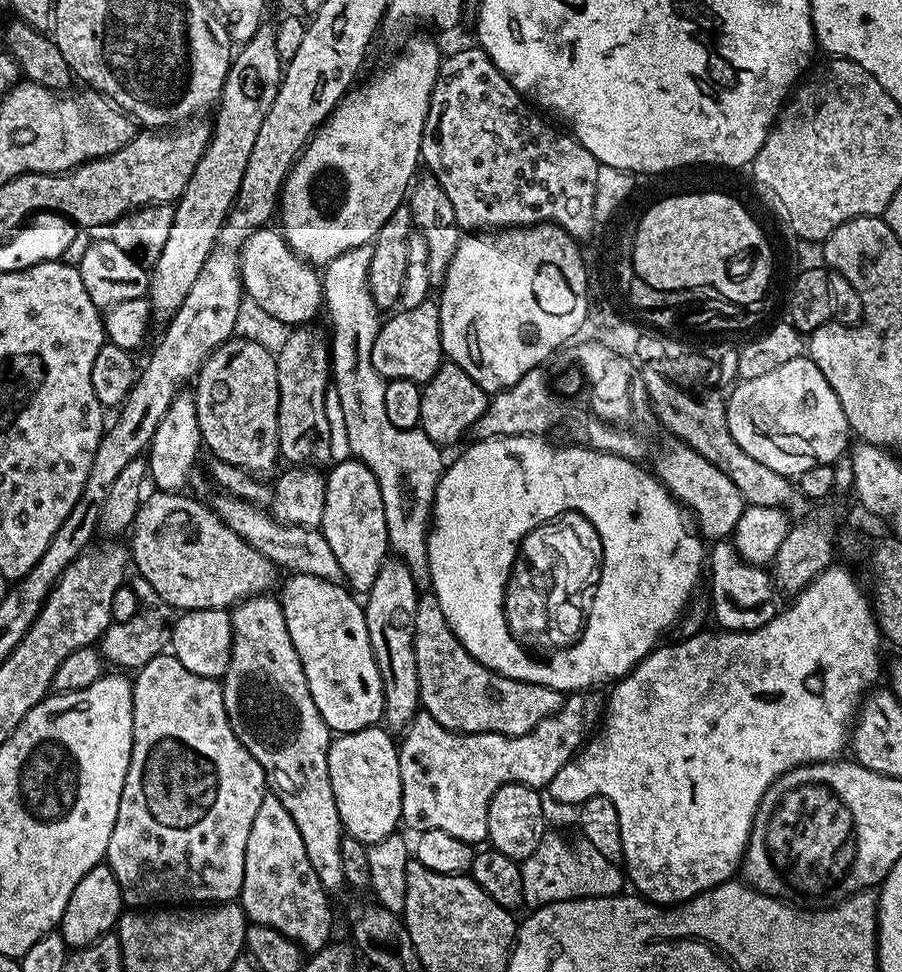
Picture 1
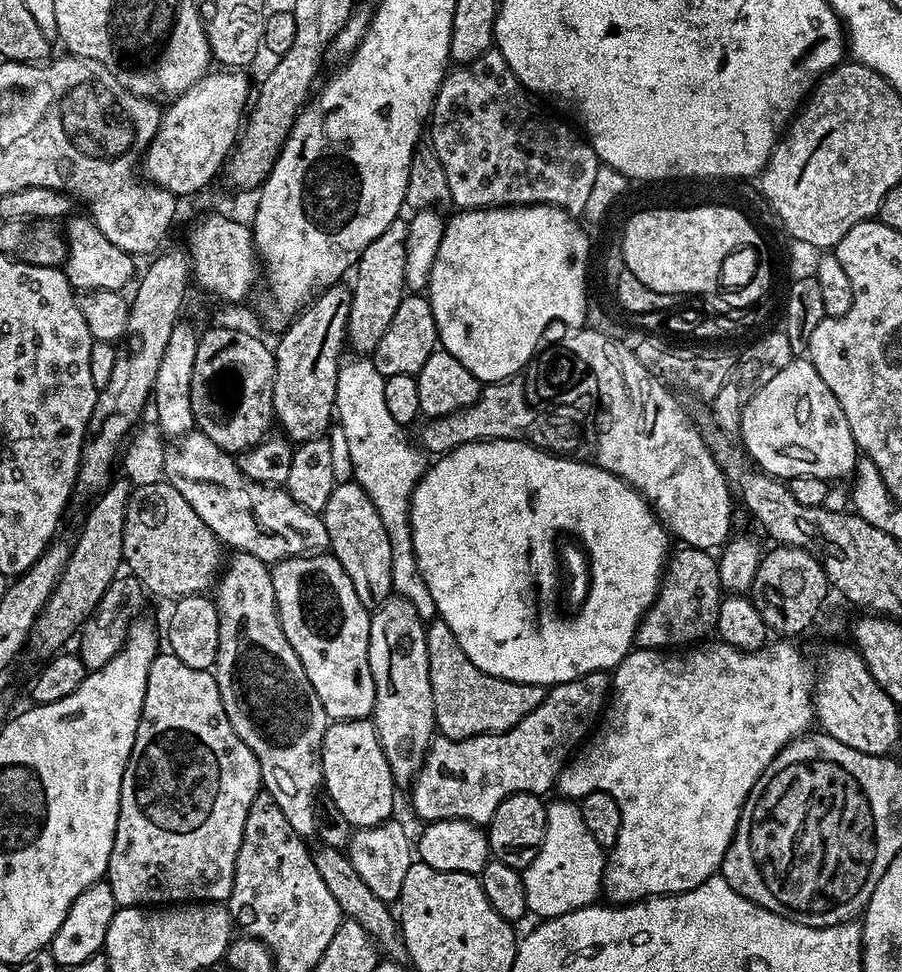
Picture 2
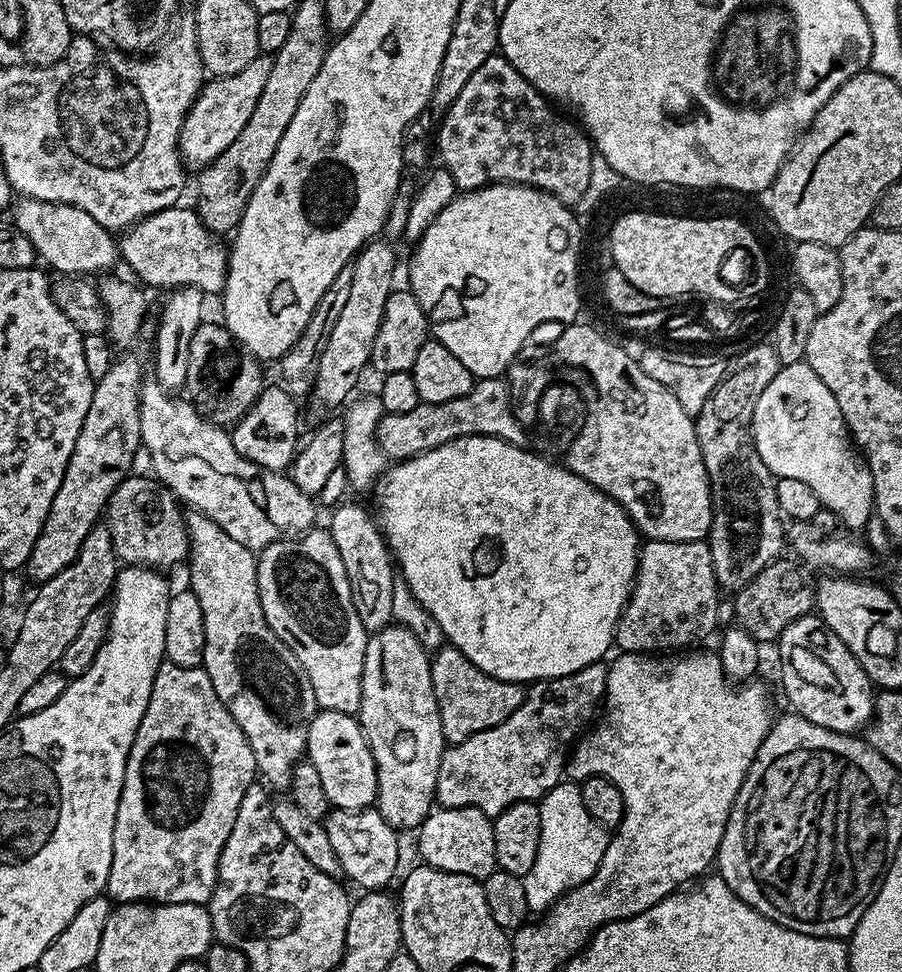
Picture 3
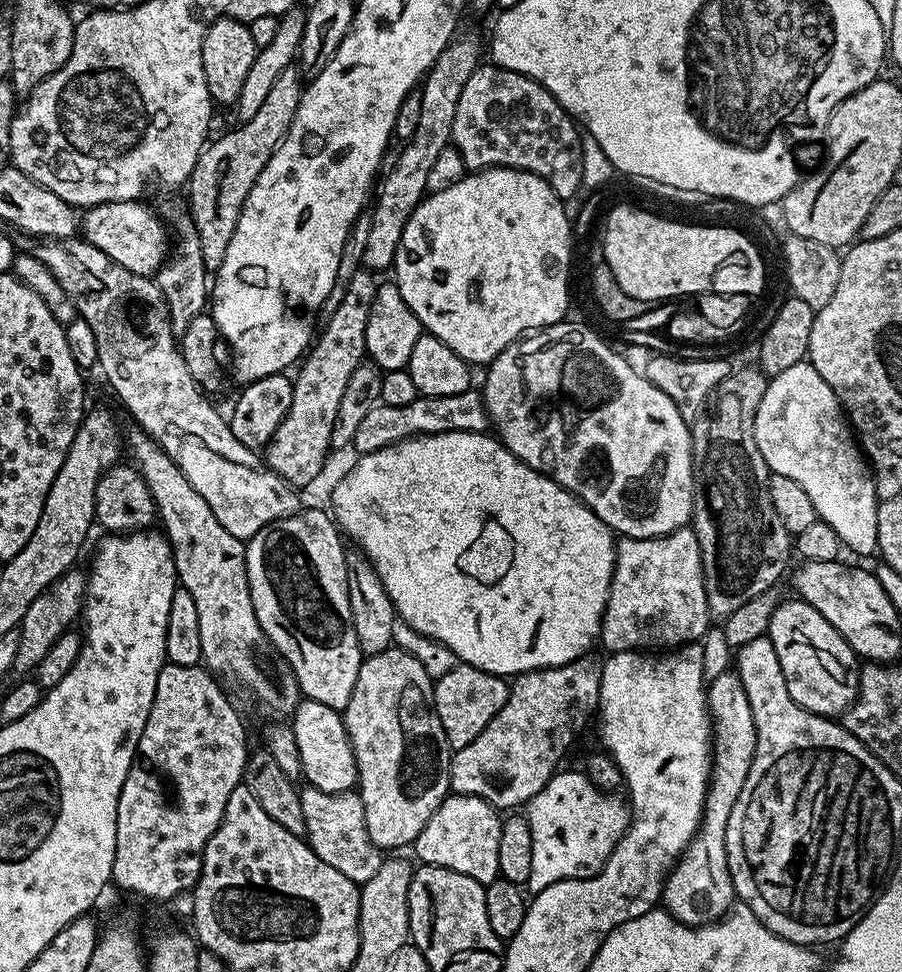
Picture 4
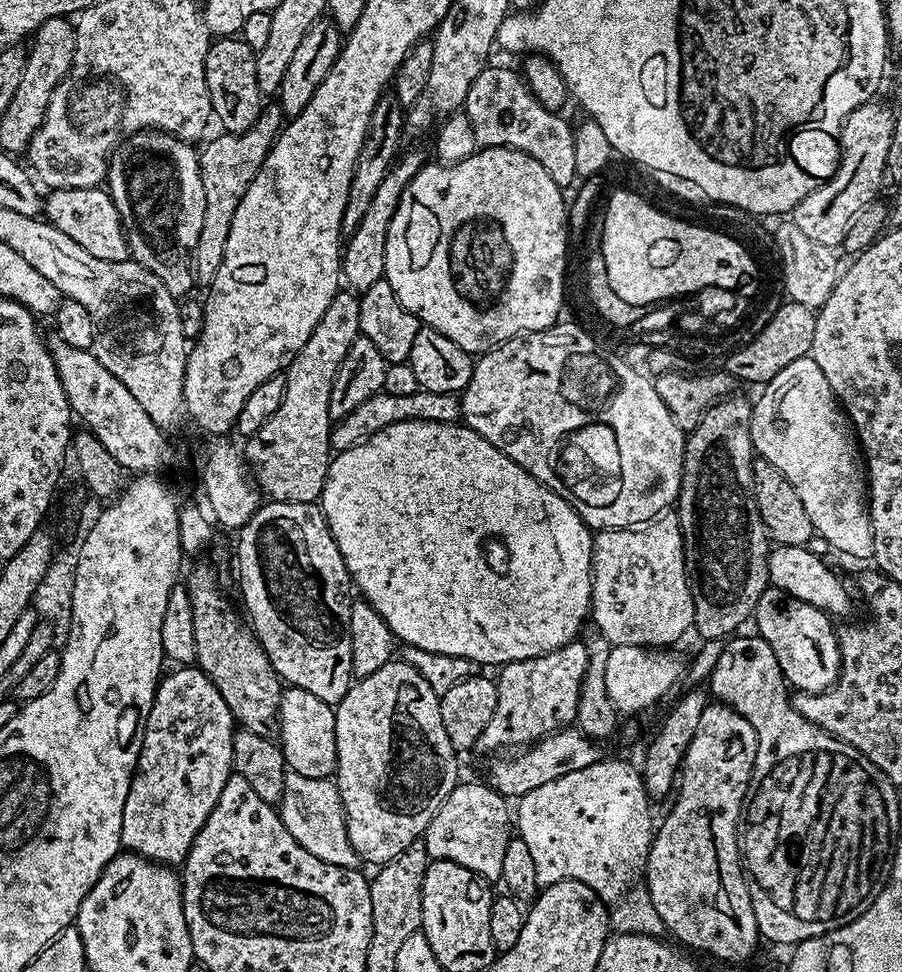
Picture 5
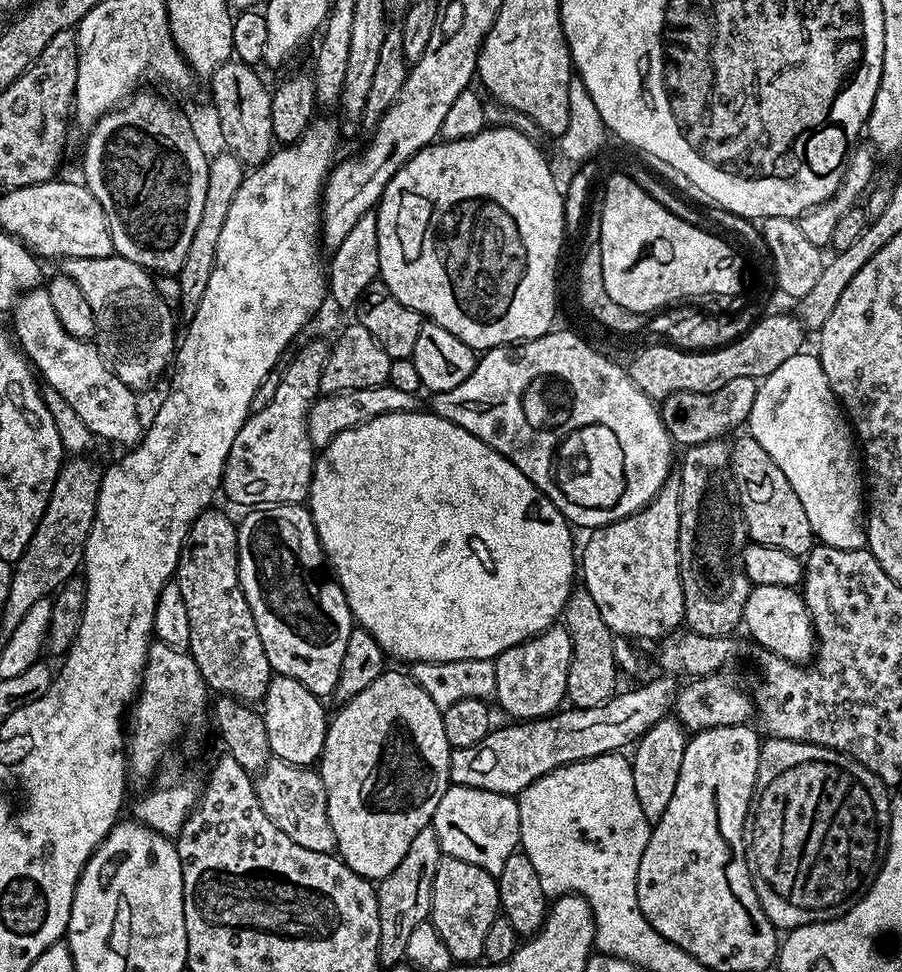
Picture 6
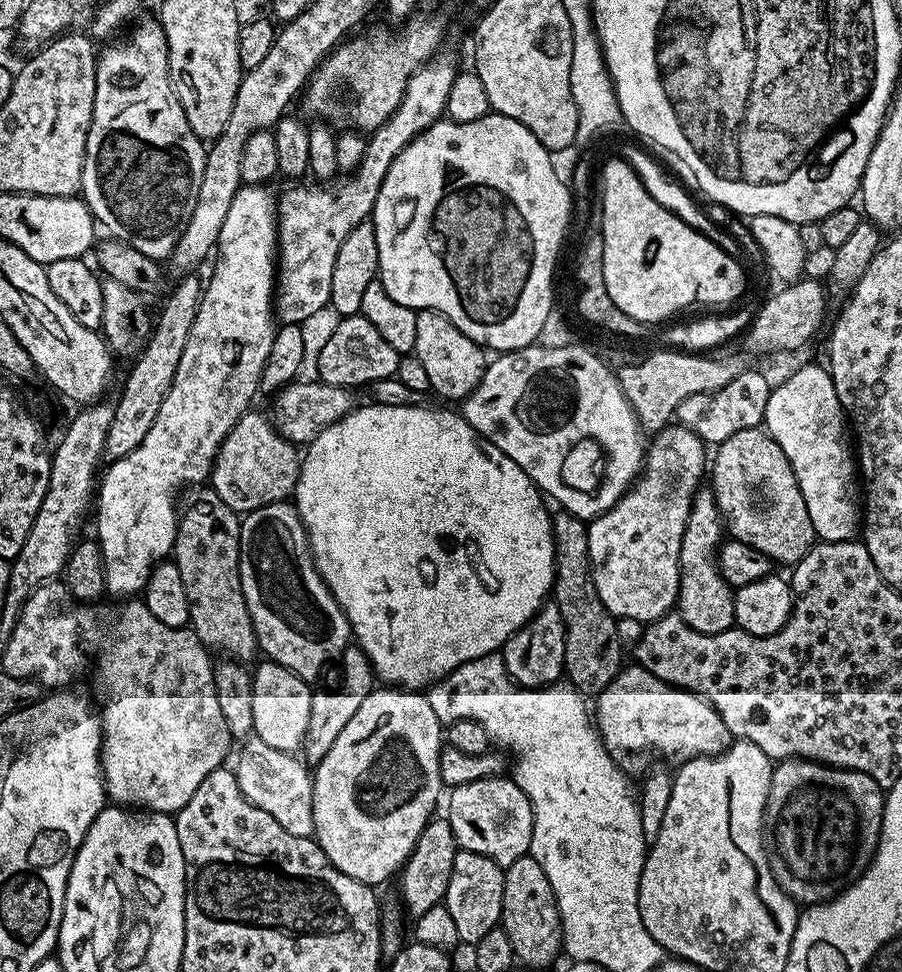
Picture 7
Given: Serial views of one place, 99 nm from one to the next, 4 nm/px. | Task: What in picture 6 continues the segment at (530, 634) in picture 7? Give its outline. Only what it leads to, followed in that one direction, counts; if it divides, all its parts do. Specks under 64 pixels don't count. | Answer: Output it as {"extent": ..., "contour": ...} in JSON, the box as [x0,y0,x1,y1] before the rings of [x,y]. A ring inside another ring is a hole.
{"extent":[494,626,572,722],"contour":[[[563,626],[547,628],[530,640],[523,640],[518,646],[510,646],[502,655],[497,656],[496,691],[494,700],[513,721],[527,722],[550,716],[565,703],[566,674],[570,674],[572,643],[570,634]]]}

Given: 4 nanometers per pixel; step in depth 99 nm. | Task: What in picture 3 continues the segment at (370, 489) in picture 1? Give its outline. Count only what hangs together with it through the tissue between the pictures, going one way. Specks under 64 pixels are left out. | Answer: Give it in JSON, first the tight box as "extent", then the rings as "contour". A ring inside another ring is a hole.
{"extent":[330,502,398,634],"contour":[[[341,502],[331,509],[332,524],[330,531],[334,538],[334,546],[338,546],[338,555],[342,557],[342,566],[346,566],[346,578],[350,578],[350,594],[354,598],[354,610],[358,610],[358,619],[369,634],[381,632],[383,628],[393,623],[390,605],[394,602],[394,582],[398,578],[397,569],[384,534],[380,531],[379,523],[374,519],[373,513],[368,512],[360,504]]]}

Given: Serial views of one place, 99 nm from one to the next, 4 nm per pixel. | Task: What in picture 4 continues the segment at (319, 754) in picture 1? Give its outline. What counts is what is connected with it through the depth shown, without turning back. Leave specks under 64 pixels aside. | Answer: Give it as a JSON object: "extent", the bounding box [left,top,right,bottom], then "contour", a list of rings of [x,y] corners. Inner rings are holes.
{"extent":[126,430,302,717],"contour":[[[134,430],[130,434],[127,433],[126,448],[127,451],[132,451],[132,457],[130,457],[131,463],[134,465],[136,471],[139,472],[140,477],[146,482],[146,486],[154,498],[159,523],[161,525],[164,523],[162,532],[168,538],[168,545],[172,547],[172,557],[176,563],[176,579],[179,587],[185,588],[188,591],[190,598],[194,598],[194,606],[198,609],[198,630],[202,634],[203,663],[206,665],[208,671],[219,677],[225,685],[233,684],[234,687],[241,688],[244,692],[249,692],[262,707],[269,708],[272,712],[277,712],[280,715],[277,717],[291,717],[302,699],[300,683],[294,674],[294,670],[290,670],[286,658],[282,658],[282,654],[272,645],[270,638],[262,630],[262,626],[258,626],[258,614],[254,614],[254,602],[250,598],[250,582],[246,574],[246,558],[244,557],[245,541],[234,538],[234,534],[230,534],[230,530],[226,530],[226,526],[222,526],[222,522],[218,522],[218,518],[214,518],[214,510],[210,510],[210,502],[206,502],[206,498],[202,498],[202,494],[198,494],[198,490],[194,490],[194,486],[190,486],[190,482],[186,482],[186,474],[182,474],[182,470],[178,470],[176,463],[156,445],[156,441],[152,437],[145,434],[144,431]]]}

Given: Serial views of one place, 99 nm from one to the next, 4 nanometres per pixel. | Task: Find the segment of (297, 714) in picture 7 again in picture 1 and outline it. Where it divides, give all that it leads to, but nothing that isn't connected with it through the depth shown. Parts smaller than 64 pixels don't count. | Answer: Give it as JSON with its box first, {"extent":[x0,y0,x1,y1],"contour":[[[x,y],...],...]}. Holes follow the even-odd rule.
{"extent":[328,726,402,846],"contour":[[[373,726],[363,728],[357,732],[346,732],[337,735],[328,745],[330,786],[334,790],[334,802],[338,806],[342,826],[347,835],[358,838],[358,842],[369,846],[382,842],[382,838],[393,835],[401,823],[402,782],[400,781],[400,754],[397,741],[395,739],[392,741],[387,734],[389,735],[383,727]]]}

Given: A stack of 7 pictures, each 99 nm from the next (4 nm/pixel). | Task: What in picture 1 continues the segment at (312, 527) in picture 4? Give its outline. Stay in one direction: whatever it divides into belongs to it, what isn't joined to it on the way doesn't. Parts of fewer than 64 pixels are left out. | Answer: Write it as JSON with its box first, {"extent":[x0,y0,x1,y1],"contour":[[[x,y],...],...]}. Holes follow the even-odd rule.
{"extent":[278,572,384,734],"contour":[[[301,572],[287,578],[284,593],[279,593],[278,599],[286,618],[286,630],[290,630],[290,642],[294,642],[294,650],[302,662],[310,686],[310,698],[314,698],[318,714],[322,714],[326,726],[336,734],[379,725],[384,718],[384,691],[361,601],[343,583],[334,580],[323,580],[314,574]]]}

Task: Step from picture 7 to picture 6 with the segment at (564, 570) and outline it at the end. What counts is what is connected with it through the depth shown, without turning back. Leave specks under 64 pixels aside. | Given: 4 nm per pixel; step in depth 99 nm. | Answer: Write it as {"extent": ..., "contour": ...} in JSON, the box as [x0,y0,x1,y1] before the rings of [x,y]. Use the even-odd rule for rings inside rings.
{"extent":[562,586,618,708],"contour":[[[582,586],[573,587],[571,594],[568,595],[562,613],[562,626],[570,634],[572,643],[570,674],[566,674],[567,703],[574,708],[602,706],[618,691],[616,685],[618,669],[614,654],[616,640],[610,626],[606,626],[602,613],[598,611],[594,598],[590,598],[590,594]]]}

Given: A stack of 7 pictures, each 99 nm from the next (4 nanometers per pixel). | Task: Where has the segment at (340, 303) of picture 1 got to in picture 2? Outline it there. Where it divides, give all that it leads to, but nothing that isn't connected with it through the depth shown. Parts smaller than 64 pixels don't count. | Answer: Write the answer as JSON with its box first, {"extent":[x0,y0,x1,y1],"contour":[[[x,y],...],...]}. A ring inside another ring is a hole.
{"extent":[334,358,437,622],"contour":[[[356,358],[360,360],[352,360],[341,363],[337,374],[337,394],[335,402],[334,416],[338,421],[338,426],[342,430],[342,434],[346,434],[346,443],[350,449],[350,466],[352,467],[352,480],[362,486],[362,490],[366,490],[366,494],[370,498],[370,502],[374,502],[374,510],[378,510],[378,518],[382,518],[382,527],[386,529],[386,538],[390,542],[390,578],[392,579],[392,590],[395,595],[404,596],[410,602],[410,606],[414,606],[414,610],[418,612],[418,618],[425,622],[431,622],[437,619],[436,607],[434,606],[434,598],[430,598],[430,590],[426,590],[426,582],[422,579],[422,574],[418,570],[418,560],[414,554],[414,544],[412,542],[412,527],[410,526],[410,506],[412,505],[412,495],[416,489],[416,484],[424,477],[426,467],[426,456],[423,451],[415,443],[408,441],[405,429],[398,423],[394,422],[394,417],[386,410],[386,398],[382,394],[382,386],[384,385],[384,377],[378,374],[376,367],[372,365],[371,359]]]}

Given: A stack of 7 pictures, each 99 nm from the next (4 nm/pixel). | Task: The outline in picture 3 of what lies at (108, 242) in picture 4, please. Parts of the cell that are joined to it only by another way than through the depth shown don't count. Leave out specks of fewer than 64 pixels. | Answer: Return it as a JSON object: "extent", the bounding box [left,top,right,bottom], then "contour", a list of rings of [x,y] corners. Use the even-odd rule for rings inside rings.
{"extent":[119,207,229,294],"contour":[[[184,207],[167,208],[133,224],[119,237],[119,255],[123,263],[125,260],[132,267],[131,275],[149,289],[175,290],[183,286],[199,288],[205,294],[223,293],[228,277],[229,249],[216,241],[219,239],[201,222],[195,207]]]}

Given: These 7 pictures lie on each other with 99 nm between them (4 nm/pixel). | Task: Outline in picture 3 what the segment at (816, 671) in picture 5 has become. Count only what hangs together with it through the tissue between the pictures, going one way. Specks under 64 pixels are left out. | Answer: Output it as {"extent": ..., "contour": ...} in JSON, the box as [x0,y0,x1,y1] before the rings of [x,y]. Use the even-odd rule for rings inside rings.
{"extent":[779,614,874,734],"contour":[[[809,614],[790,622],[779,636],[779,646],[780,680],[795,715],[835,732],[856,734],[869,727],[874,716],[872,679],[862,670],[858,658],[850,654],[842,638],[819,615]]]}

